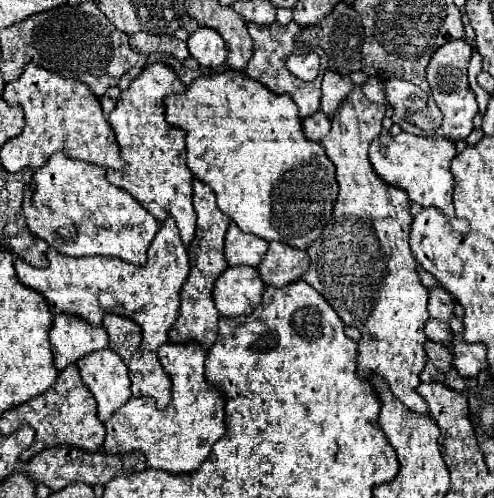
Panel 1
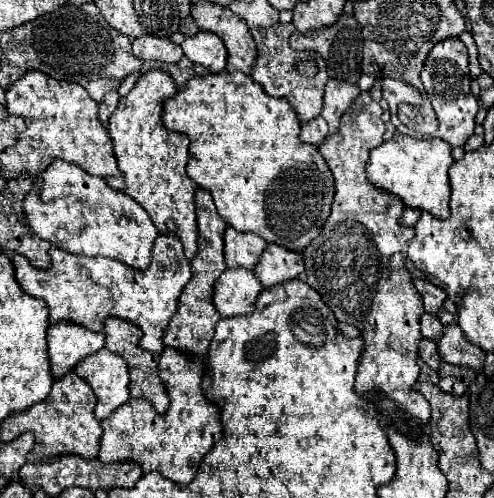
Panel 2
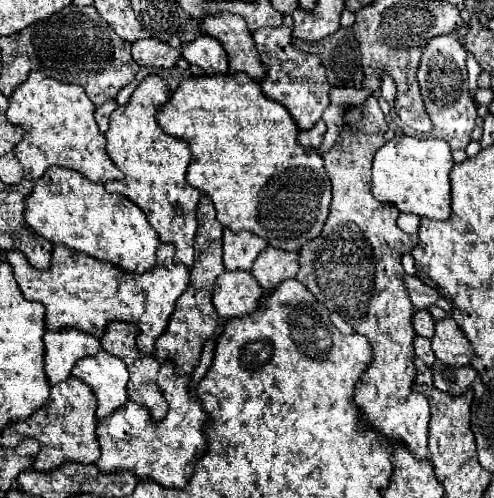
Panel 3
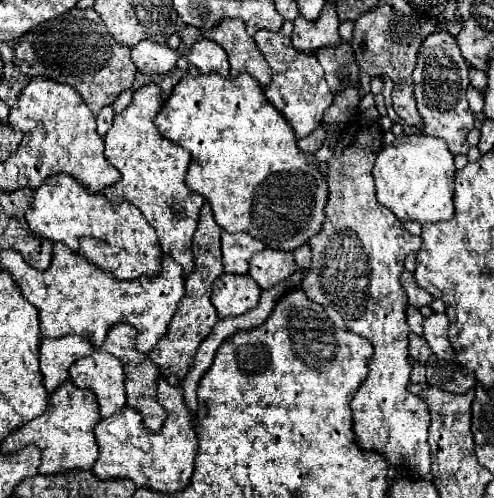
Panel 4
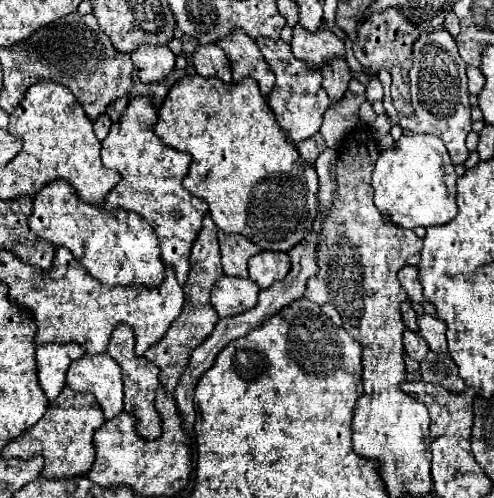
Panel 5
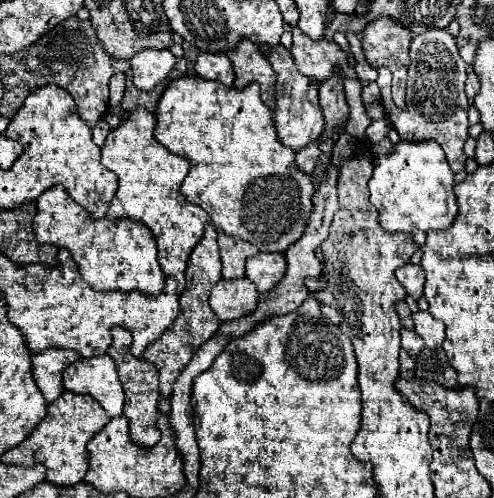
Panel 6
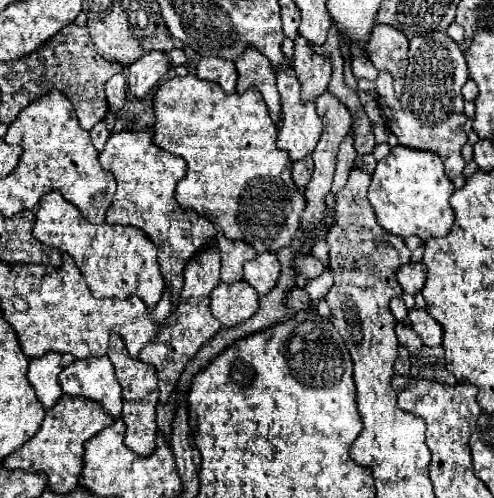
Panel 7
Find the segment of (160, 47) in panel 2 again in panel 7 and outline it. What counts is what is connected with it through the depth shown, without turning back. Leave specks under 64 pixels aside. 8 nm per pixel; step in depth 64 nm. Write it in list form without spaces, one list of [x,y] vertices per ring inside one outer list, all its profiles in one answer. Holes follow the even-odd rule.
[[[150,52],[128,68],[128,88],[136,98],[144,98],[166,72],[168,72],[166,54]]]

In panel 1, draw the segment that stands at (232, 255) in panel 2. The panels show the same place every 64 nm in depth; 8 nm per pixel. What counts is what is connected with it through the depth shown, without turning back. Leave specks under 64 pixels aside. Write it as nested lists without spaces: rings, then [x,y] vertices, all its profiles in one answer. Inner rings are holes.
[[[230,222],[228,232],[226,232],[226,240],[224,240],[224,256],[228,266],[258,266],[260,260],[264,258],[264,252],[268,250],[268,242],[254,236],[254,234],[246,234],[242,232],[234,222]]]

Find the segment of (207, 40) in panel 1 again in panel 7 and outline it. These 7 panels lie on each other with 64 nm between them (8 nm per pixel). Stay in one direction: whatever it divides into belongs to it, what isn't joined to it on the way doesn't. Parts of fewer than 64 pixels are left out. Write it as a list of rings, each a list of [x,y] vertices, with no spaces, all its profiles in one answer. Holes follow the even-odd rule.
[[[204,58],[198,68],[196,68],[196,76],[216,82],[220,84],[220,88],[228,94],[236,92],[236,80],[238,80],[238,72],[234,62],[230,60],[222,60],[222,58]]]

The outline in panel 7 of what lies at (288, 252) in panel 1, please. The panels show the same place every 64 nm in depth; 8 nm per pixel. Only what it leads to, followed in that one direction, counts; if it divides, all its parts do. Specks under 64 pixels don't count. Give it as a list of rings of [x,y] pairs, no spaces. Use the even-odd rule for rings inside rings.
[[[258,254],[254,260],[244,264],[244,280],[258,292],[268,294],[280,276],[280,262],[274,254]]]

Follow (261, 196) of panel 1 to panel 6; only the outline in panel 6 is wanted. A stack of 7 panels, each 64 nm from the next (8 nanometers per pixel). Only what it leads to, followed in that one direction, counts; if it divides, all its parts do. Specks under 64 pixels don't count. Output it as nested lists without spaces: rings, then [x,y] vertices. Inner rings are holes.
[[[180,76],[172,80],[160,96],[154,136],[170,152],[188,158],[190,174],[180,186],[180,192],[186,200],[192,200],[192,204],[218,214],[218,226],[228,236],[248,240],[260,252],[284,252],[304,234],[312,214],[312,176],[304,176],[296,170],[296,154],[278,142],[272,110],[260,100],[260,86],[250,84],[244,90],[236,90],[200,76]]]

